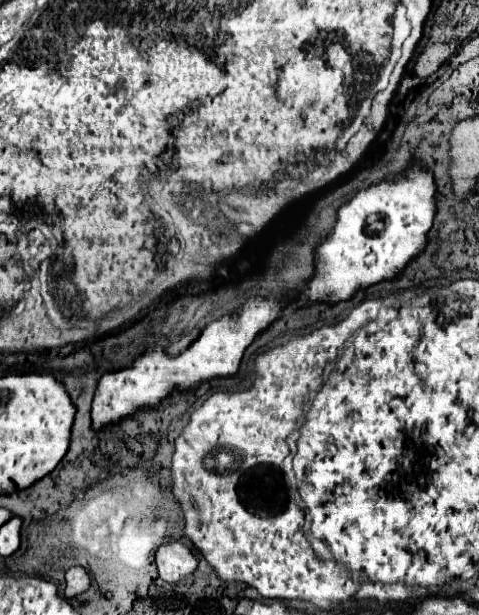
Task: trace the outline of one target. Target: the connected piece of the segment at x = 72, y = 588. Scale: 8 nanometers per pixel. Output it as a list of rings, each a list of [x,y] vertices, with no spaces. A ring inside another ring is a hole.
[[[81,566],[69,568],[67,574],[65,574],[65,578],[67,578],[67,590],[65,590],[65,596],[67,596],[67,598],[79,596],[79,594],[83,594],[85,590],[89,590],[89,586],[91,586],[89,574],[87,574],[85,568],[81,568]]]

